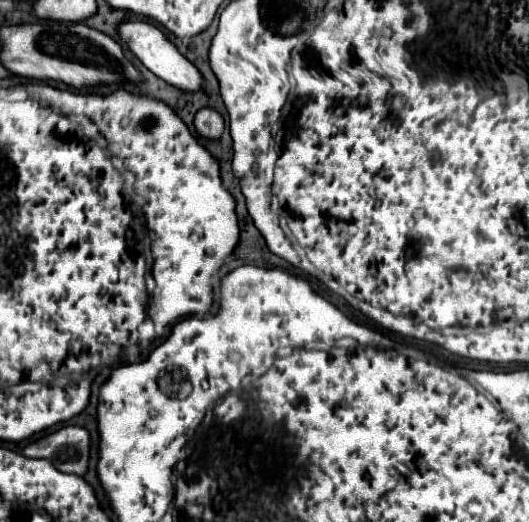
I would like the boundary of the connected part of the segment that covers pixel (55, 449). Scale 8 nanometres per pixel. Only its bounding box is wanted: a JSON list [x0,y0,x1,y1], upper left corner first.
[23,426,91,476]

